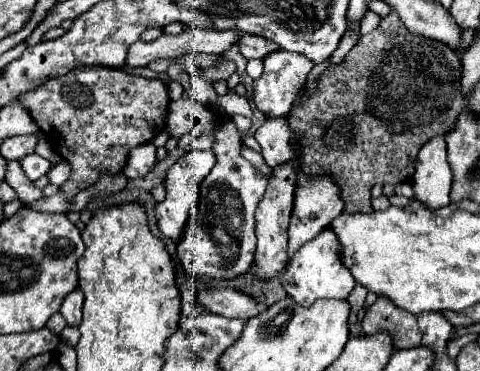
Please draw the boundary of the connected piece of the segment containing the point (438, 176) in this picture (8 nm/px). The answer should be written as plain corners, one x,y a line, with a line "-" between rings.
434,136
432,140
428,140
428,144
424,144
424,148
420,150
418,158
416,158
416,172
414,172
414,180
412,180
412,188
414,188
414,198
418,198
420,202
424,202
428,208
442,208
446,204
450,204
450,184
452,184
452,172
446,160
446,138
444,136

